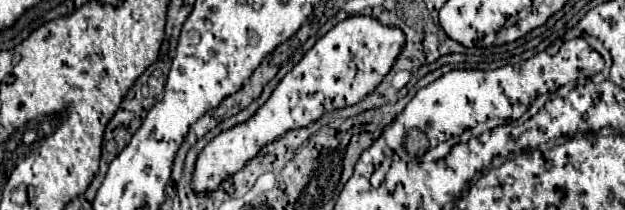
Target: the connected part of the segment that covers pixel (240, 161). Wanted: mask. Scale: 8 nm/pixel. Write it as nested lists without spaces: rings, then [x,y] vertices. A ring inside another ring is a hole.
[[[350,16],[336,24],[282,78],[268,102],[258,108],[254,116],[220,132],[206,144],[196,158],[196,168],[190,182],[192,190],[198,194],[218,190],[228,176],[242,170],[264,146],[284,136],[288,130],[304,128],[334,108],[346,108],[360,102],[364,96],[374,92],[374,88],[390,72],[404,42],[406,36],[400,28],[386,26],[372,16]]]

